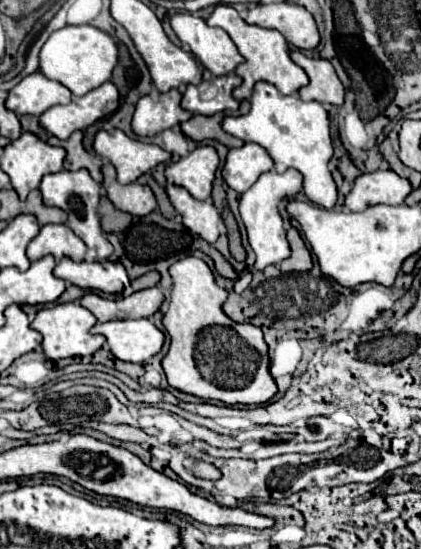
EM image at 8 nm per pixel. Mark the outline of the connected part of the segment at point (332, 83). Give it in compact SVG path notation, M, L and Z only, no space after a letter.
M299 50L291 52L291 58L309 76L309 84L299 90L299 96L303 100L317 100L317 102L323 102L323 104L343 106L345 90L343 90L343 84L341 84L339 76L335 74L333 64L329 60L309 58L309 56L301 54Z

